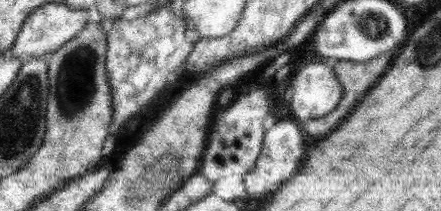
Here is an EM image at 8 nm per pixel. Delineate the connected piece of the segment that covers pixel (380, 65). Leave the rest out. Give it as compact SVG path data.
M388 53L387 56L378 56L368 62L331 61L338 81L342 83L344 96L332 112L320 120L301 125L306 137L320 137L336 130L336 126L355 109L365 93L390 69L393 60L393 54Z

